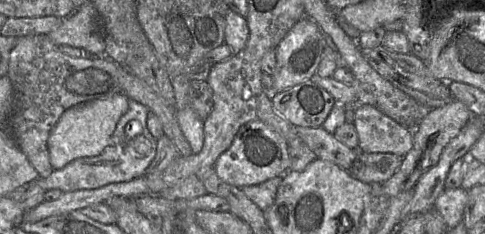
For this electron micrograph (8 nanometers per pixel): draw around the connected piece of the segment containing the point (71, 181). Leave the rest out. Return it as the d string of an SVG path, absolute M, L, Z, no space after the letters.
M129 99L128 110L117 122L103 151L93 157L81 157L68 163L65 167L53 170L46 178L37 178L37 183L45 191L59 189L63 193L97 189L111 183L128 182L146 174L147 169L155 157L157 139L147 128L147 117L150 110L141 103Z

